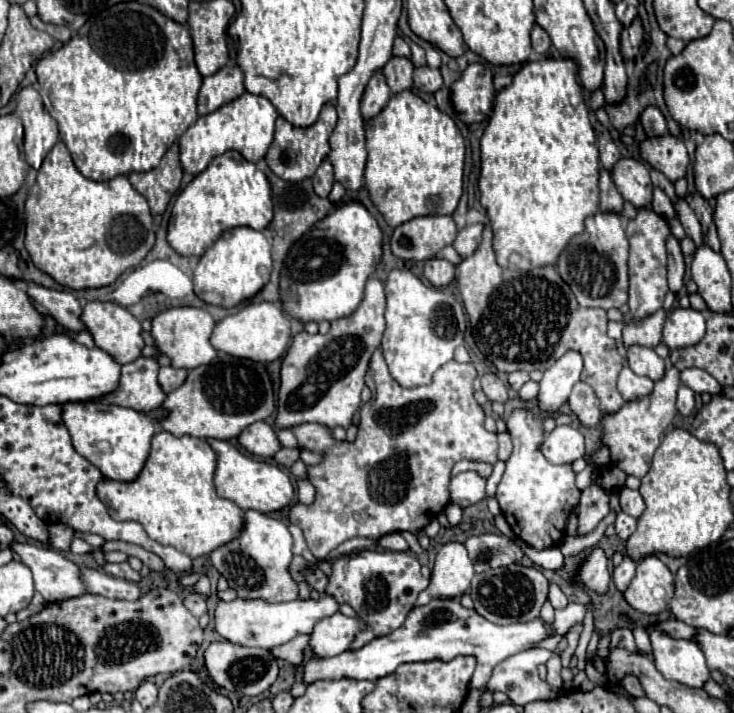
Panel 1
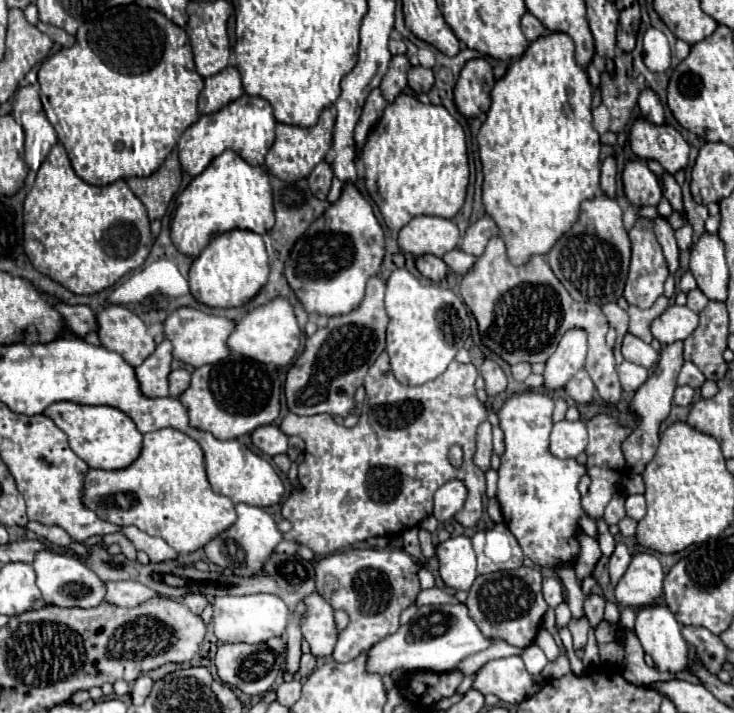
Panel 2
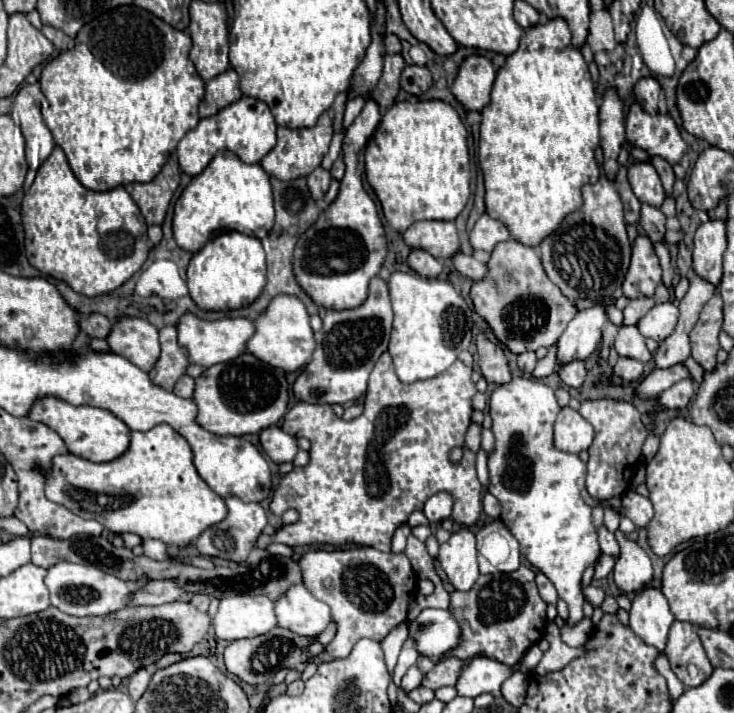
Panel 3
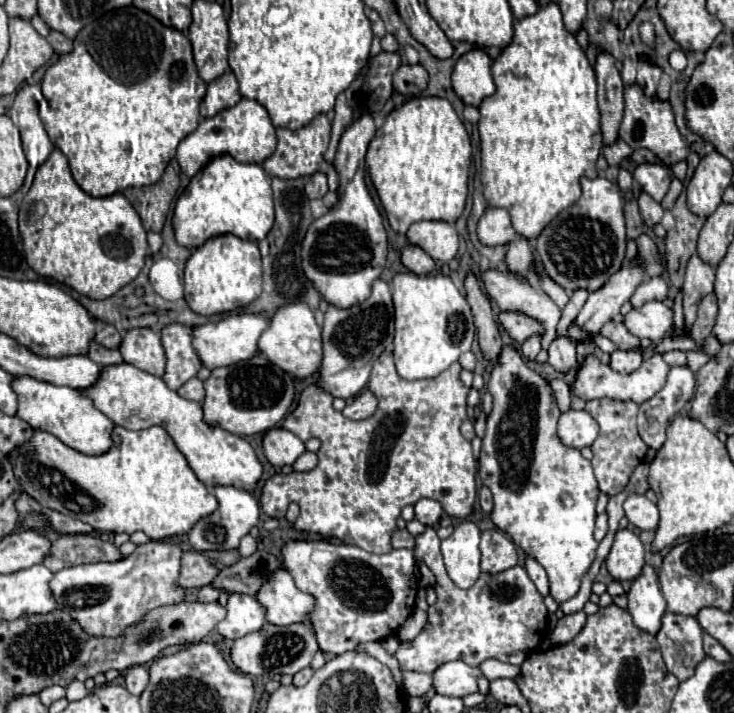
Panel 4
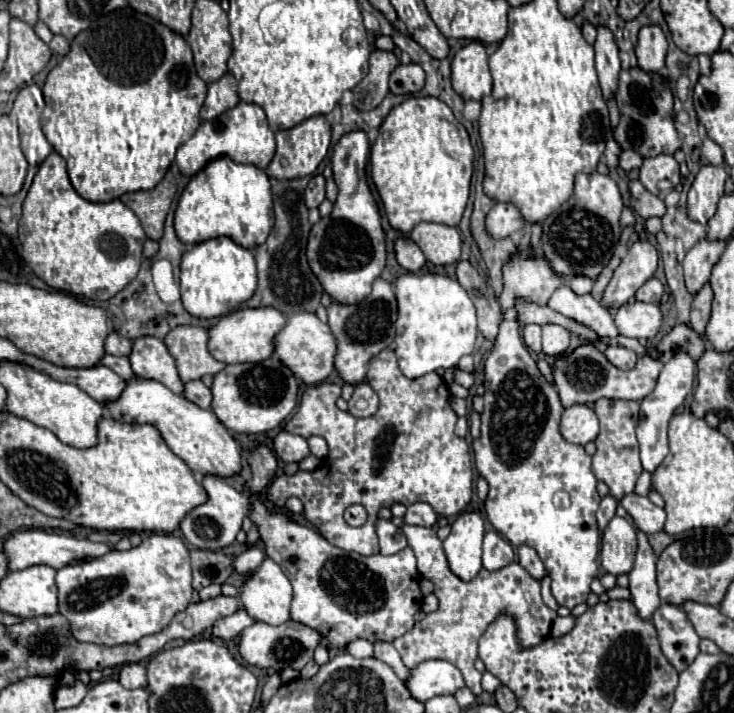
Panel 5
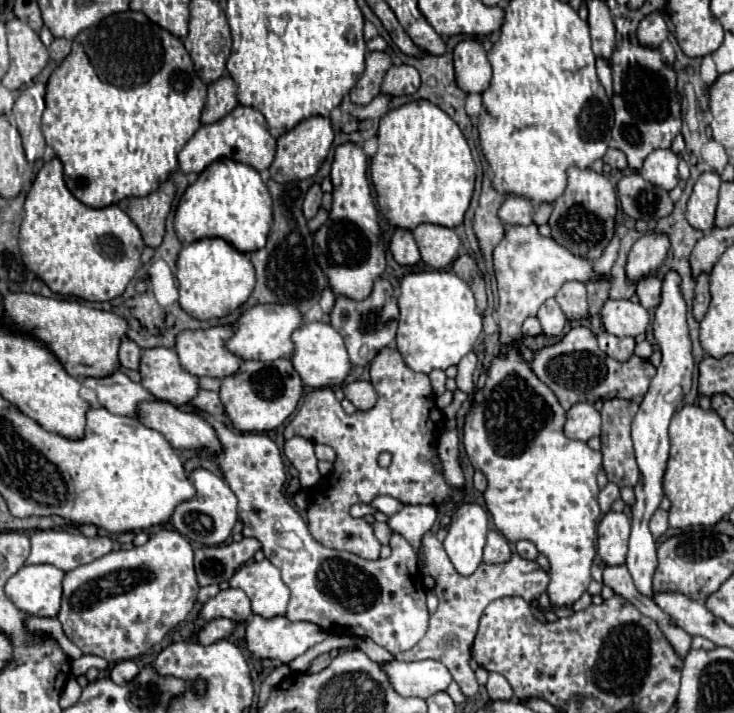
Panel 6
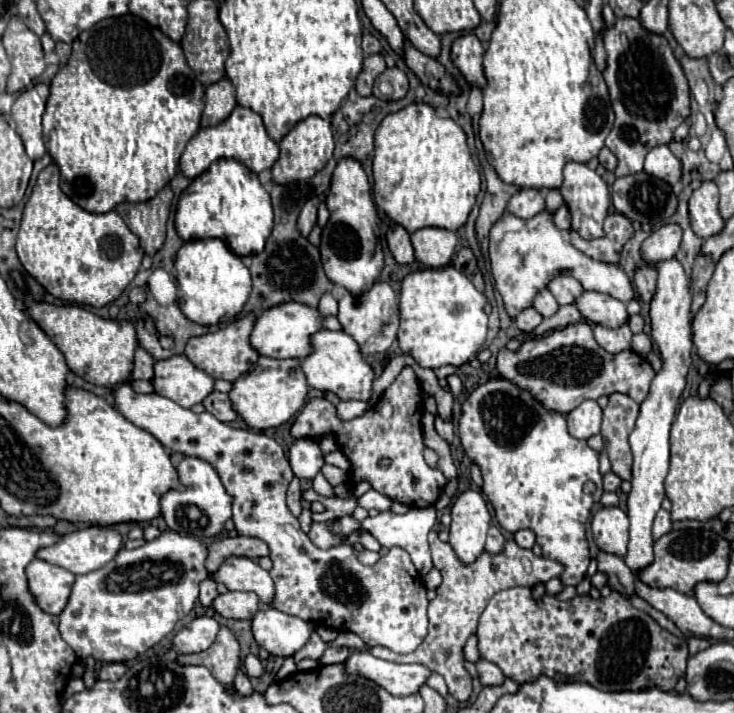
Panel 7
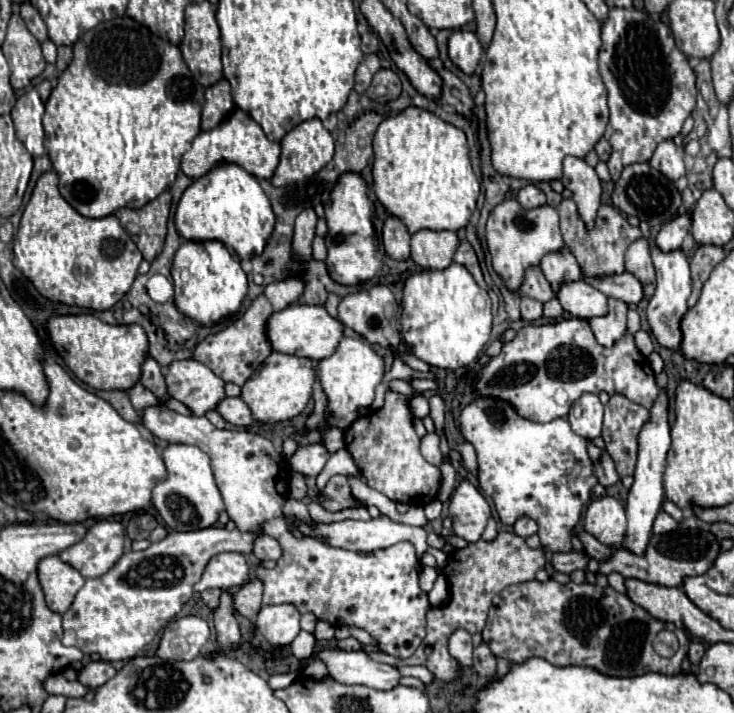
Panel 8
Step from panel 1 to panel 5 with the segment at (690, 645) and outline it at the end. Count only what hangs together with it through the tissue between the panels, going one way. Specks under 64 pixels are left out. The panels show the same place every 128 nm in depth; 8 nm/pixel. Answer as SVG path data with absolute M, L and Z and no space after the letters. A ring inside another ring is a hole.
M638 532L636 562L628 578L630 578L628 588L632 594L632 602L638 610L638 616L652 620L652 614L660 606L660 596L658 596L658 586L656 586L656 556L644 532Z

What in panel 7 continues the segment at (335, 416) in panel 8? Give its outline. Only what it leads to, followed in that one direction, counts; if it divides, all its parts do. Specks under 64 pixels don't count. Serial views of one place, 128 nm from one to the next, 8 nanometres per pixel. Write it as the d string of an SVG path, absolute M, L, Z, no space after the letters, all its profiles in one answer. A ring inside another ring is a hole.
M318 330L318 334L310 336L312 352L300 362L302 372L308 384L322 392L334 392L340 400L368 400L372 394L372 380L374 370L366 364L358 344L346 332L332 332L332 330Z

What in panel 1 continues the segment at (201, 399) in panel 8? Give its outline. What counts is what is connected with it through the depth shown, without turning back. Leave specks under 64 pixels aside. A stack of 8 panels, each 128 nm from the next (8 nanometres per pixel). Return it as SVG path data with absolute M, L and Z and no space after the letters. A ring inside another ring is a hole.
M92 300L82 308L82 322L84 322L86 330L92 334L96 346L100 350L108 352L118 364L128 364L140 356L140 352L144 348L144 340L140 336L142 326L124 306L118 306L116 302Z

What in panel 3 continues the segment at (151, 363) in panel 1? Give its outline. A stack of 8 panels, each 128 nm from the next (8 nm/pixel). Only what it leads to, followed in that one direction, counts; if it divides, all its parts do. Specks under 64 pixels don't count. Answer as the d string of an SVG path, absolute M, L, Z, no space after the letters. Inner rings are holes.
M164 326L160 330L160 346L160 358L148 374L156 386L172 390L178 378L186 374L188 366L188 352L176 340L176 326Z

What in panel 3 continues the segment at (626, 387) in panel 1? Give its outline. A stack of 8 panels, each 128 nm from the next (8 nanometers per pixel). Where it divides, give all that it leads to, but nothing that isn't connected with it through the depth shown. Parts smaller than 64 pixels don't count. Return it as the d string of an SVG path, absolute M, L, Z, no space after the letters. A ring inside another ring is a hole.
M618 358L616 366L614 366L614 374L618 374L624 384L632 384L642 378L644 364L638 360L632 360L632 358Z

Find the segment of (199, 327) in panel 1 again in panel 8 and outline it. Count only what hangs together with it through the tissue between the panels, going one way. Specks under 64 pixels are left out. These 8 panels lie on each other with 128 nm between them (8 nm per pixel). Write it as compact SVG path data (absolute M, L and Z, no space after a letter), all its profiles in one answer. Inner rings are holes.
M290 304L286 310L280 310L278 314L270 316L270 322L266 324L266 336L270 338L270 346L274 352L282 354L294 354L304 356L310 360L322 360L328 358L342 336L342 324L340 320L332 318L324 306L306 306L306 304Z

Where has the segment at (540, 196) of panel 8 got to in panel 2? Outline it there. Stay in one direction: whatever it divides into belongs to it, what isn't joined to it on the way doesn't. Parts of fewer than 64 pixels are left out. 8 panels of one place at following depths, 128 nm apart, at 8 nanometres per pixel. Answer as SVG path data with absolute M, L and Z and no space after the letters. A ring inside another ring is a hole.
M484 216L484 218L480 218L480 220L476 220L474 224L468 226L458 248L464 250L466 254L480 256L486 248L486 242L490 240L490 236L496 236L496 234L500 234L498 226L494 224L494 220L490 216Z

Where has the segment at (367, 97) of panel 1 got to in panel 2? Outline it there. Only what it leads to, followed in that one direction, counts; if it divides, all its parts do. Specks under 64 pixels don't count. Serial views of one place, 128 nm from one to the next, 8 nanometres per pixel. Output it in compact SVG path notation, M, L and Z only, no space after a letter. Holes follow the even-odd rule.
M374 88L368 98L366 98L366 104L362 108L362 116L360 116L360 122L356 126L356 132L354 132L354 138L356 138L356 146L358 150L362 150L366 138L368 138L368 132L372 130L372 126L376 124L376 120L382 118L382 112L386 108L386 100L382 98L382 92L380 88Z

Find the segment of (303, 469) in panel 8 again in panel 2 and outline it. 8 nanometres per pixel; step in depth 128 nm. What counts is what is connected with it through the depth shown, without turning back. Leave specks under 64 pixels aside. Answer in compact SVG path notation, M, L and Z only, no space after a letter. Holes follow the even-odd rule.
M268 424L268 426L260 426L258 430L254 430L250 434L252 444L268 454L268 456L276 456L276 454L284 454L288 450L288 438L280 432L280 428L276 424Z

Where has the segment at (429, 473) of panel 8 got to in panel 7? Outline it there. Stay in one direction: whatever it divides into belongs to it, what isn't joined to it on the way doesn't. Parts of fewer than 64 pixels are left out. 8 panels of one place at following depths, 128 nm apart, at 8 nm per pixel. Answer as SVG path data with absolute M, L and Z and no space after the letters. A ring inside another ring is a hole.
M404 366L396 380L384 390L380 400L366 410L362 416L352 420L340 420L336 416L336 406L326 398L312 398L304 410L296 416L290 436L292 438L322 438L324 434L334 434L338 448L350 462L348 484L370 482L370 486L384 496L402 502L410 508L432 506L444 490L444 476L440 470L432 470L422 456L422 388L412 366ZM388 456L392 464L386 470L378 470L378 460Z

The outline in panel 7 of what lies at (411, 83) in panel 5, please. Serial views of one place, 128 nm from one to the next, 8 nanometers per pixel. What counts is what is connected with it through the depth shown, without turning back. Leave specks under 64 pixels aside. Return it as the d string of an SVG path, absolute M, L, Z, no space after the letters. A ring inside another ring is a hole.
M386 68L374 84L374 96L383 100L400 100L406 96L410 84L400 68ZM388 98L388 99L386 99Z

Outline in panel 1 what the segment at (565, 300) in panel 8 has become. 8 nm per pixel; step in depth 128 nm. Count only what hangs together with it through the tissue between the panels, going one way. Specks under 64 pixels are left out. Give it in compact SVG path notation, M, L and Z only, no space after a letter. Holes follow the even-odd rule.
M676 308L664 322L662 342L670 350L698 344L706 334L706 316L692 308Z

